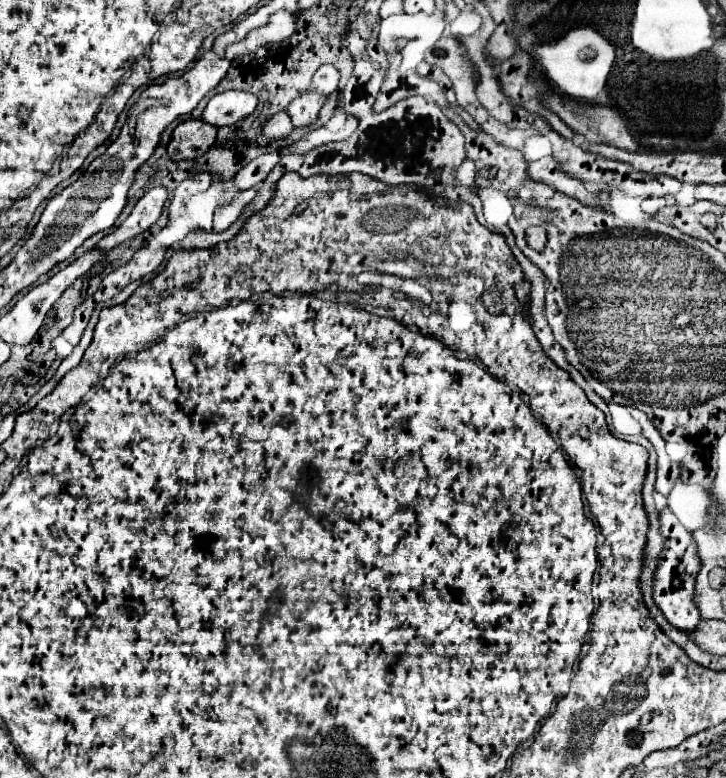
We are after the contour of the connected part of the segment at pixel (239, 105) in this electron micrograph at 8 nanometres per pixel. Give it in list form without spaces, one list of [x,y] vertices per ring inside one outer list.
[[[224,91],[214,95],[204,109],[202,119],[206,123],[214,123],[216,127],[234,125],[236,121],[254,113],[258,105],[258,97],[248,91]]]

